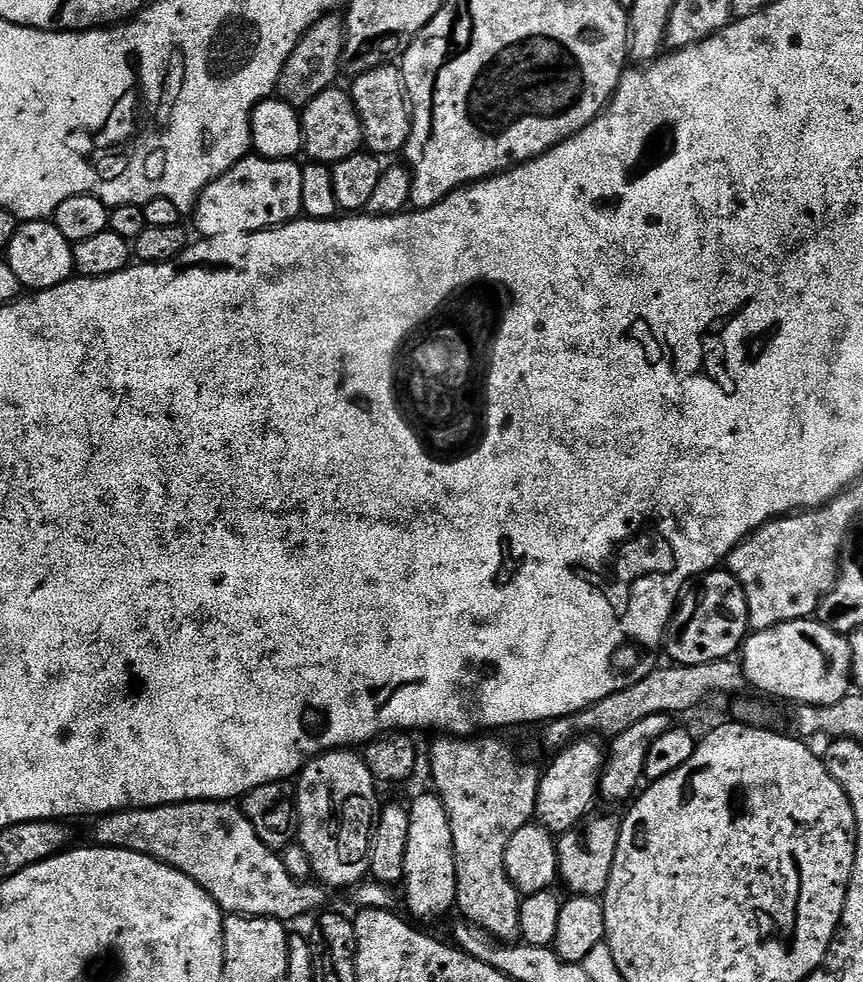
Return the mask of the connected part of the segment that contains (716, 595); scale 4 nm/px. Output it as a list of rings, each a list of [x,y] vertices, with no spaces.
[[[713,570],[707,573],[699,581],[699,584],[700,588],[693,587],[676,605],[676,613],[668,624],[666,652],[668,648],[668,656],[672,659],[669,661],[676,666],[702,666],[706,662],[718,662],[735,657],[741,651],[742,645],[750,632],[746,594],[736,576],[727,570]]]

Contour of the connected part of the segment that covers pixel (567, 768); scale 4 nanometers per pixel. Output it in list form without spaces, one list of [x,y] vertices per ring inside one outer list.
[[[592,738],[573,739],[568,747],[549,759],[552,761],[549,762],[548,769],[543,769],[538,786],[535,819],[548,833],[571,832],[593,811],[592,803],[598,800],[600,780],[604,777],[606,763],[605,749],[600,749],[596,743]]]

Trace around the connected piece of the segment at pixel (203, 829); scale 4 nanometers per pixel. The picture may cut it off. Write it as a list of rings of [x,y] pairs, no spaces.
[[[194,800],[190,804],[167,804],[161,808],[124,808],[121,812],[95,817],[93,824],[96,825],[92,828],[91,843],[95,847],[146,854],[176,868],[202,890],[206,890],[206,894],[210,894],[212,901],[225,914],[265,916],[267,920],[289,922],[288,920],[296,920],[299,916],[308,916],[311,912],[319,913],[325,907],[325,889],[316,882],[295,880],[286,870],[283,859],[268,848],[262,838],[258,838],[254,826],[250,826],[235,803]]]

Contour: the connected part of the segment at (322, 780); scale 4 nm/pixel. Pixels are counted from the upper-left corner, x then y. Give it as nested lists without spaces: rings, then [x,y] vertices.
[[[333,750],[315,756],[304,765],[304,771],[299,773],[294,791],[296,794],[296,809],[300,815],[300,830],[298,843],[310,854],[312,875],[321,885],[332,888],[351,890],[369,875],[368,851],[372,845],[372,829],[374,817],[378,812],[376,804],[376,779],[370,774],[363,755],[356,750]]]

